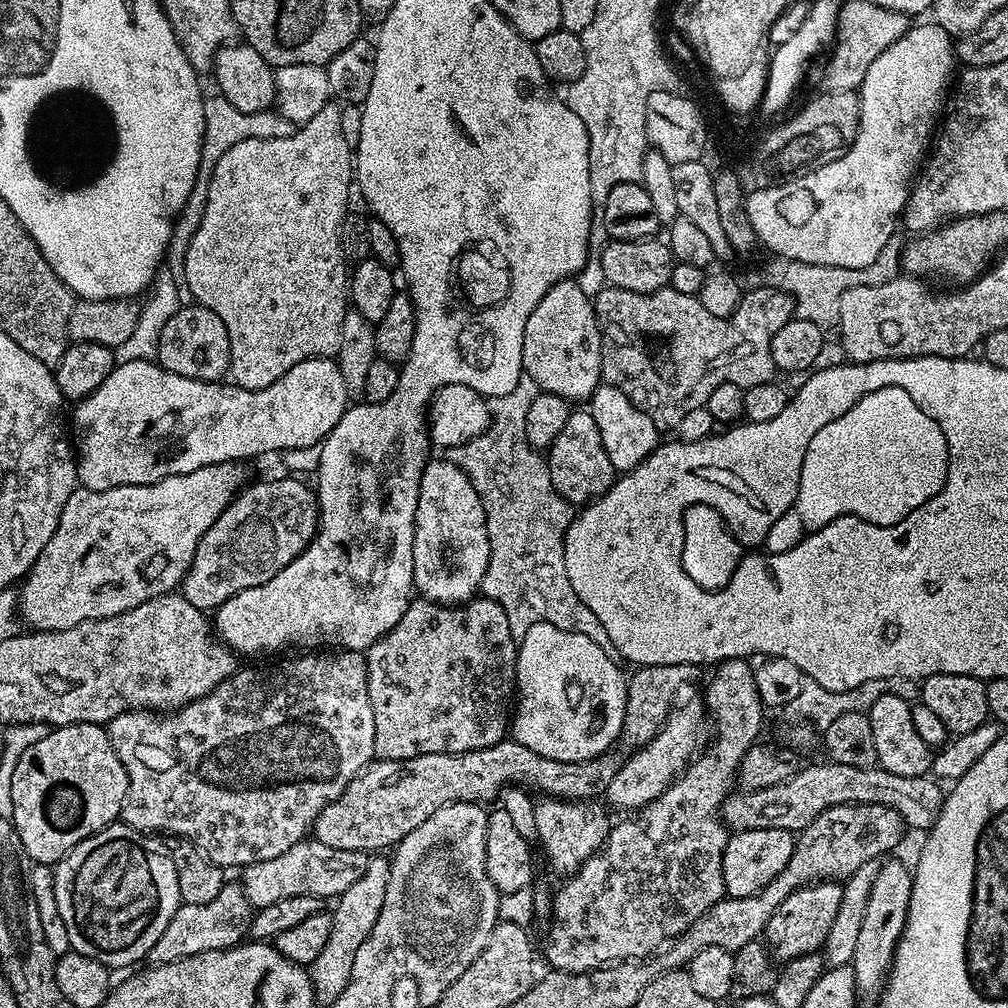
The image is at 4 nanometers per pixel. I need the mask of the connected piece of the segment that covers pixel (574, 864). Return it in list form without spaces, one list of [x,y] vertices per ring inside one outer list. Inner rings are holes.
[[[544,796],[535,801],[536,840],[544,847],[549,866],[560,878],[578,871],[606,842],[610,819],[608,820],[607,814],[604,813],[605,805],[601,804],[583,800],[562,800],[555,796]]]

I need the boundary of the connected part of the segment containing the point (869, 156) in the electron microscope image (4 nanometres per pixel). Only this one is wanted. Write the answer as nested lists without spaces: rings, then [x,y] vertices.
[[[934,22],[927,23],[913,23],[908,32],[902,34],[894,46],[886,46],[886,50],[874,58],[870,70],[866,70],[866,78],[858,89],[860,129],[856,132],[855,142],[839,158],[834,162],[826,162],[826,166],[818,166],[818,170],[804,176],[772,182],[769,183],[769,188],[756,188],[753,192],[751,189],[747,193],[746,214],[749,215],[754,234],[761,245],[765,244],[784,260],[797,260],[818,266],[861,268],[870,266],[870,262],[882,254],[882,246],[886,246],[886,242],[890,242],[897,231],[896,224],[898,228],[904,204],[925,163],[930,141],[938,128],[942,105],[954,80],[953,37],[942,30],[942,26]]]

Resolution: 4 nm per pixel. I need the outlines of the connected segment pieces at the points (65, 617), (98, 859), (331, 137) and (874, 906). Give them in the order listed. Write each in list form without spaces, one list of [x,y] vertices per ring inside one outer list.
[[[231,460],[214,466],[202,466],[202,470],[190,470],[190,474],[178,474],[170,478],[162,478],[153,484],[119,484],[105,492],[90,490],[83,486],[76,487],[62,510],[60,521],[50,538],[50,542],[46,542],[42,554],[38,554],[34,566],[19,585],[18,611],[21,621],[29,629],[38,632],[70,630],[87,620],[101,620],[102,618],[117,616],[134,606],[142,606],[142,602],[153,600],[156,596],[169,595],[173,590],[179,589],[184,577],[188,575],[189,568],[192,567],[192,559],[198,550],[198,542],[202,542],[202,534],[206,534],[206,530],[210,530],[210,526],[214,526],[218,514],[222,514],[222,510],[226,510],[226,506],[236,497],[236,493],[245,487],[249,477],[247,478],[248,472],[244,468],[247,467],[243,463]]]
[[[117,822],[103,828],[98,834],[78,842],[54,866],[54,898],[58,898],[58,914],[66,922],[68,946],[71,951],[86,954],[102,962],[110,970],[124,968],[127,964],[139,965],[143,956],[151,953],[154,942],[162,938],[170,918],[180,909],[178,874],[167,851],[156,849],[151,835]]]
[[[328,103],[322,106],[322,110],[318,110],[318,114],[314,114],[314,118],[310,118],[305,124],[299,125],[294,134],[290,134],[290,138],[270,138],[263,140],[262,138],[246,138],[246,142],[238,142],[238,146],[230,146],[230,150],[226,150],[226,154],[222,154],[222,158],[218,158],[218,162],[212,171],[212,177],[206,181],[208,193],[204,196],[204,213],[200,216],[200,221],[196,224],[196,233],[188,240],[188,249],[184,252],[184,278],[182,274],[182,284],[186,289],[187,295],[191,297],[197,304],[201,304],[204,308],[214,310],[214,314],[218,314],[218,318],[222,318],[222,326],[226,326],[226,334],[230,334],[230,369],[231,379],[236,387],[245,388],[253,392],[259,388],[270,386],[278,378],[282,378],[282,374],[286,374],[286,370],[290,370],[290,366],[298,366],[298,362],[303,360],[314,360],[317,358],[332,358],[335,357],[340,339],[342,338],[342,318],[350,310],[350,297],[348,294],[348,282],[350,279],[350,268],[345,261],[343,250],[340,248],[340,225],[342,224],[348,207],[348,191],[353,191],[354,188],[354,148],[353,145],[346,142],[346,137],[342,135],[342,118],[340,117],[340,108],[335,103]]]
[[[896,858],[887,859],[880,864],[879,873],[871,884],[870,899],[866,906],[865,917],[862,918],[857,949],[850,965],[855,975],[857,993],[863,997],[864,995],[875,997],[883,989],[897,942],[900,940],[908,917],[913,875],[904,863],[892,859]]]

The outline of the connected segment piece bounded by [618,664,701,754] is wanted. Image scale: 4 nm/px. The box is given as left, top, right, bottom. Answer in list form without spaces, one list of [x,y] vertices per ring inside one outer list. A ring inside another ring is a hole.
[[[645,664],[633,672],[636,673],[627,677],[626,714],[618,741],[618,748],[624,754],[635,752],[642,745],[648,744],[654,734],[660,732],[681,695],[679,692],[699,678],[701,669],[694,664]]]

